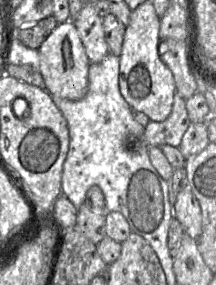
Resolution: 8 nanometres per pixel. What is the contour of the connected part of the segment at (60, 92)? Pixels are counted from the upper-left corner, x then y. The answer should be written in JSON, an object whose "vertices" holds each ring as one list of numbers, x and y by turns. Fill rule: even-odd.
{"vertices":[[72,20,58,23,39,48,40,72,45,89,52,95,71,101,83,99,89,86,88,72,91,64,79,32]]}

